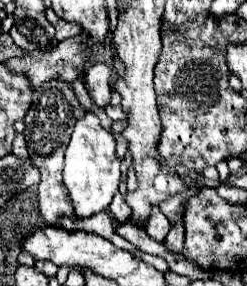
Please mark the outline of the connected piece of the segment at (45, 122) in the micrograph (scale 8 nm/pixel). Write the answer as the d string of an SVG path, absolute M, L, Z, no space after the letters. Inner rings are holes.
M43 83L33 91L33 103L25 115L25 139L27 151L35 167L41 173L39 181L39 213L47 225L59 225L63 217L79 219L73 211L73 203L63 185L63 157L73 131L73 123L85 113L83 105L75 97L71 87L57 87L57 83Z

